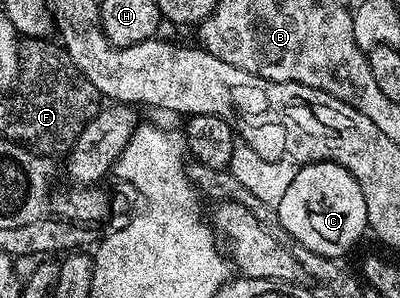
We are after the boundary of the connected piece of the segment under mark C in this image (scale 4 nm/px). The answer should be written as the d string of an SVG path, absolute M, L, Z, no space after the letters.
M334 162L304 163L298 169L297 175L288 185L287 192L279 200L275 209L283 228L294 243L298 242L301 250L310 250L328 258L344 259L344 254L369 230L367 200L363 196L363 188L359 188L355 176L351 176L351 172L347 172L347 168Z

